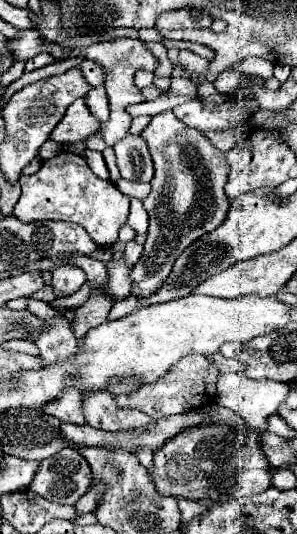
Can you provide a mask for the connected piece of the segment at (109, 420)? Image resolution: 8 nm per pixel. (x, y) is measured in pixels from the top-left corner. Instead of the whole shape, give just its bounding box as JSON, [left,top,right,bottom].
[82,392,154,432]

